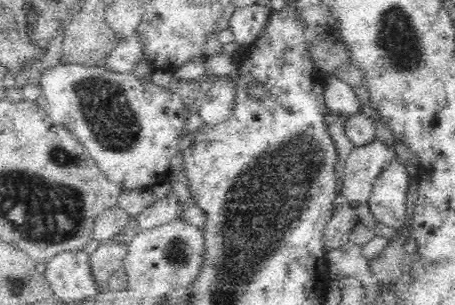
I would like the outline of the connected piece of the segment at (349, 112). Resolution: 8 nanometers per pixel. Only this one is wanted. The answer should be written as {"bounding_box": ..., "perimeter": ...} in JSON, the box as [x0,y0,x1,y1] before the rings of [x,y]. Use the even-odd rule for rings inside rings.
{"bounding_box":[322,74,361,117],"perimeter":[[[335,74],[326,75],[322,82],[324,99],[329,111],[339,112],[349,117],[359,113],[361,102],[351,85],[336,77]]]}

